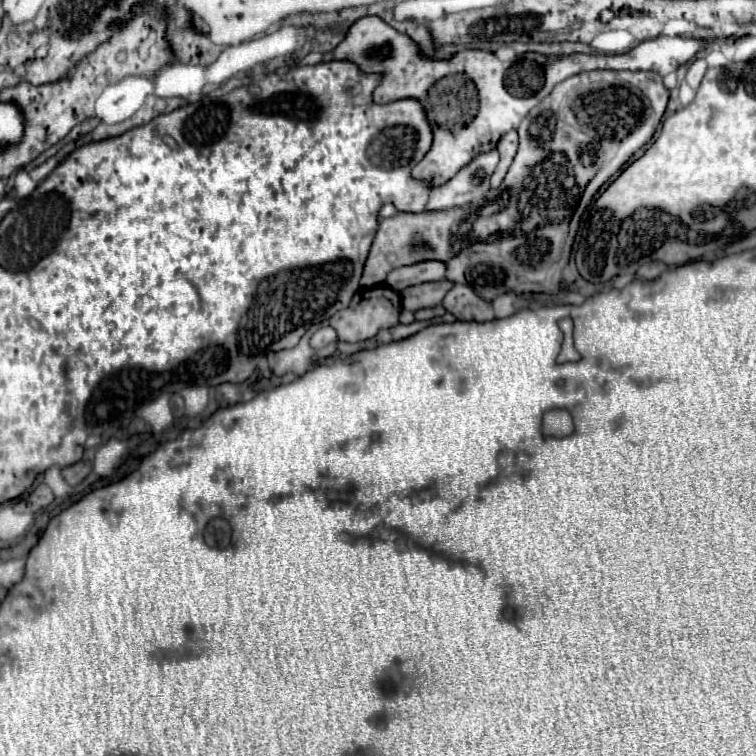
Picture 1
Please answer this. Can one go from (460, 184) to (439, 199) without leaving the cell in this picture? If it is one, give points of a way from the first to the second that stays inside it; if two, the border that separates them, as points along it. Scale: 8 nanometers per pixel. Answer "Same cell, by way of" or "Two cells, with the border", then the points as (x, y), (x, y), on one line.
Same cell, by way of (448, 190)

